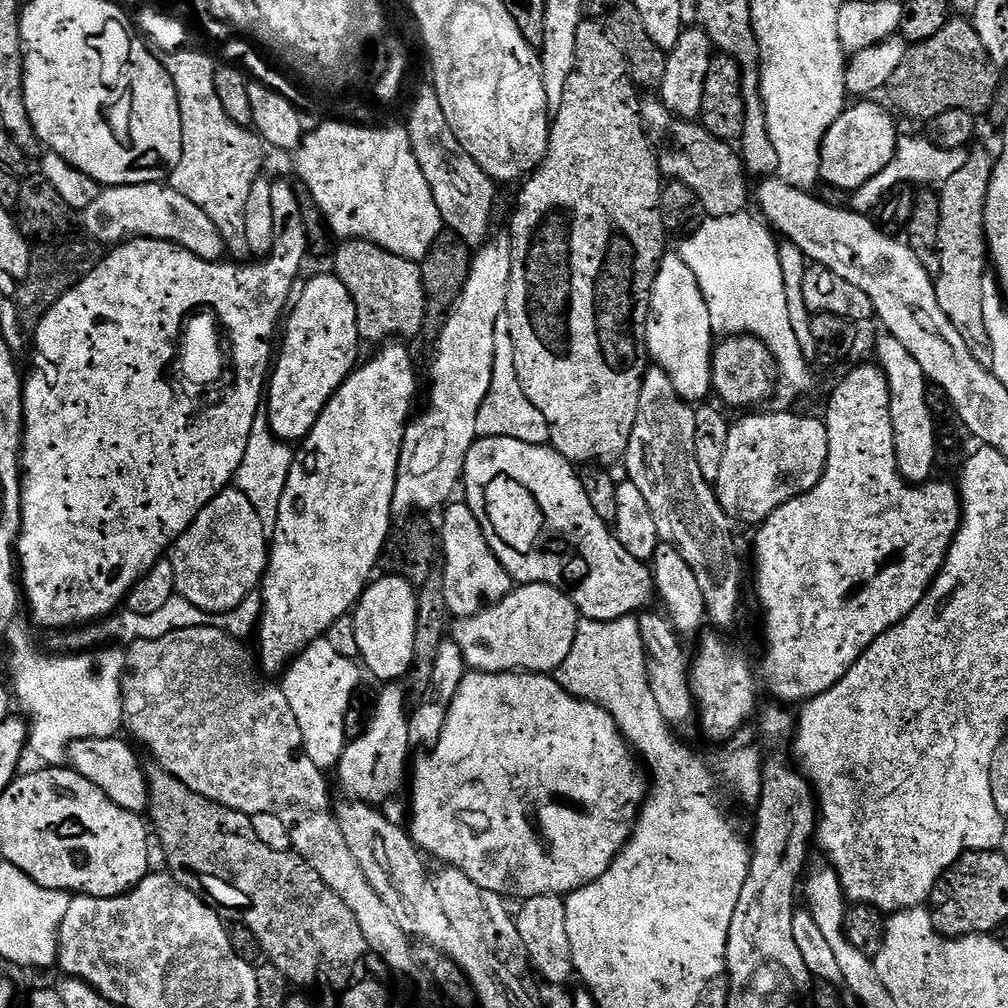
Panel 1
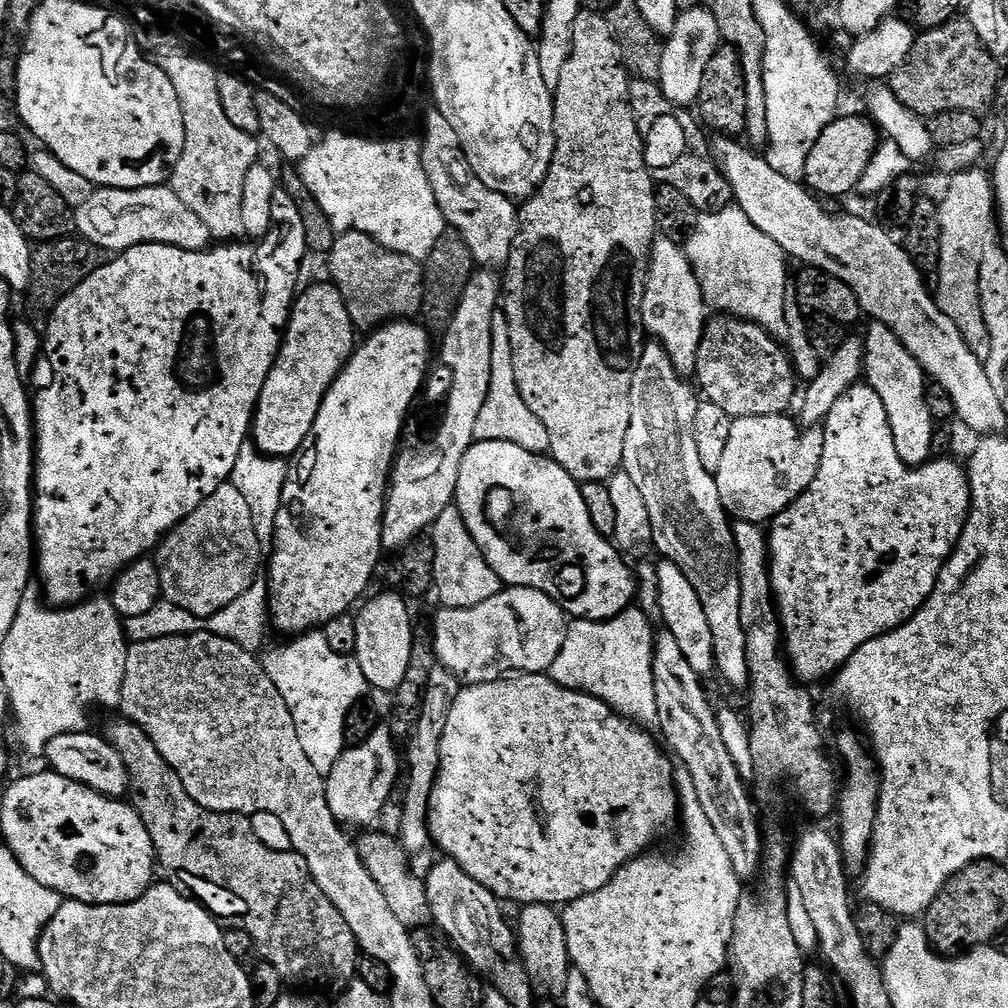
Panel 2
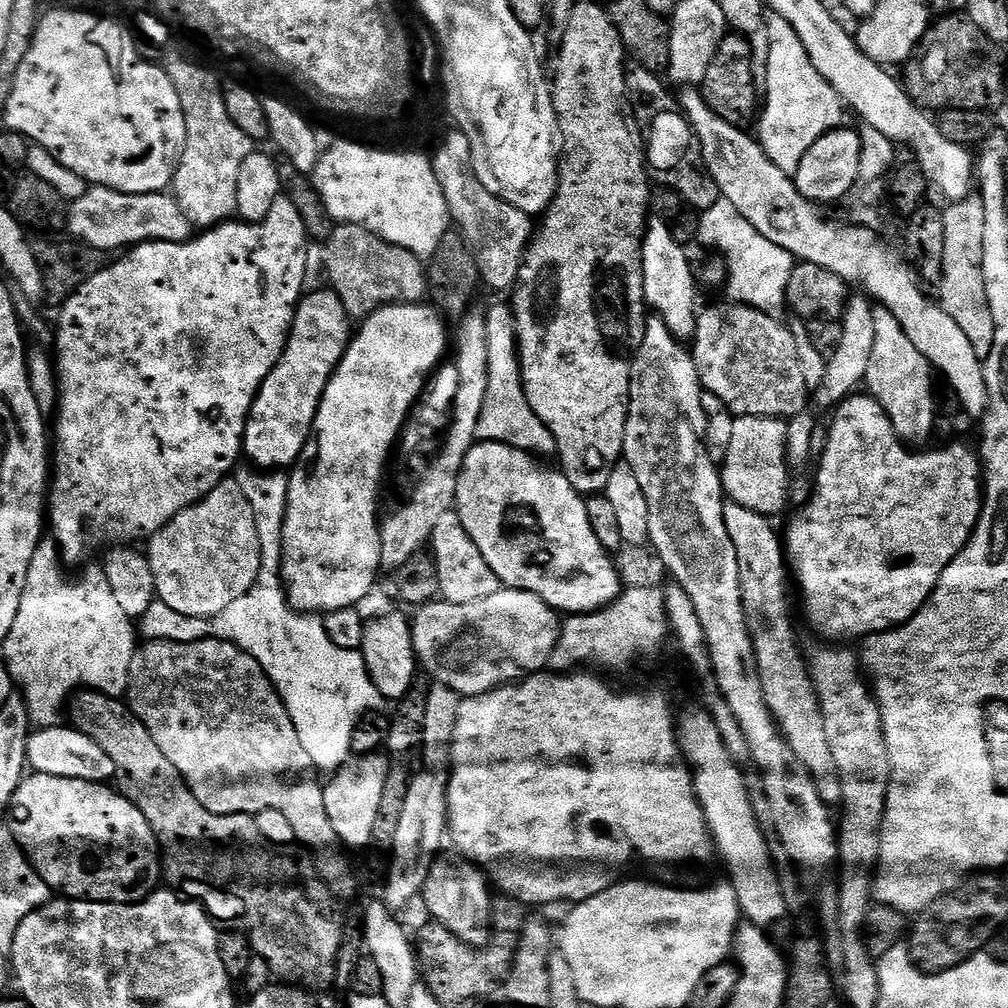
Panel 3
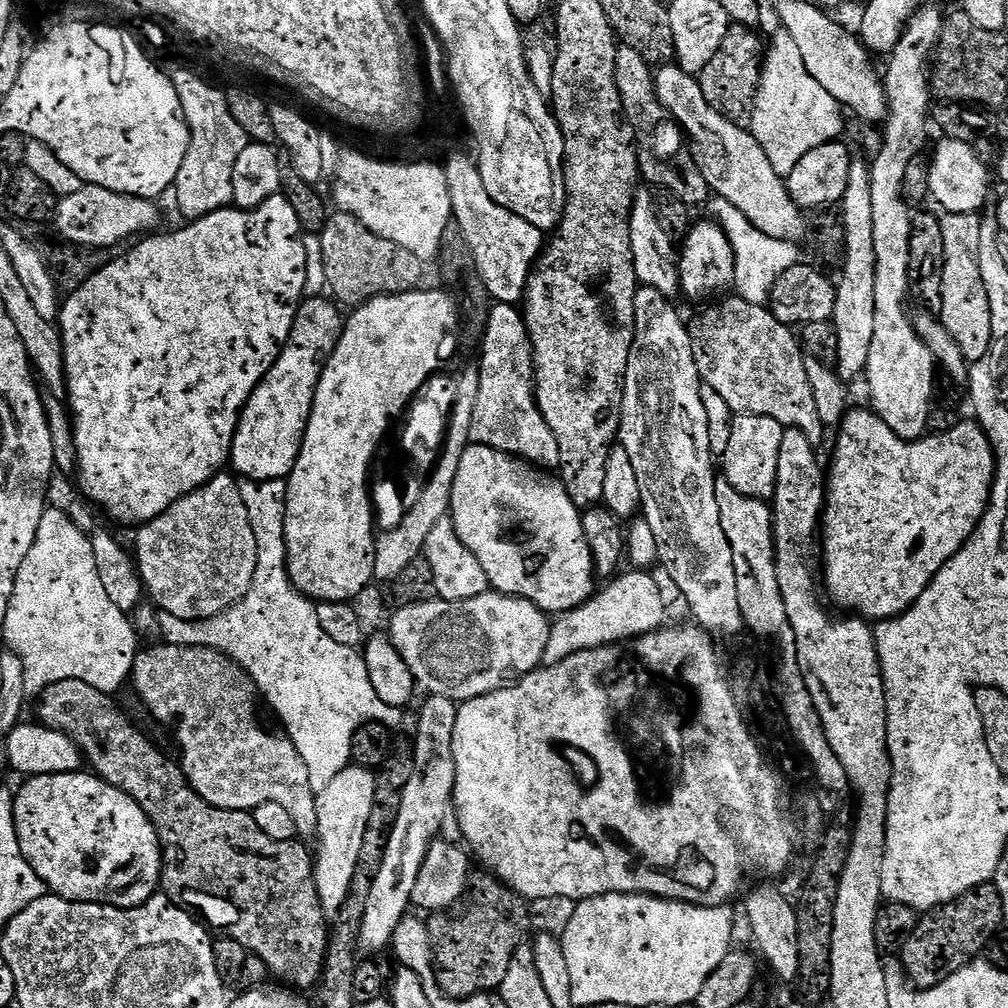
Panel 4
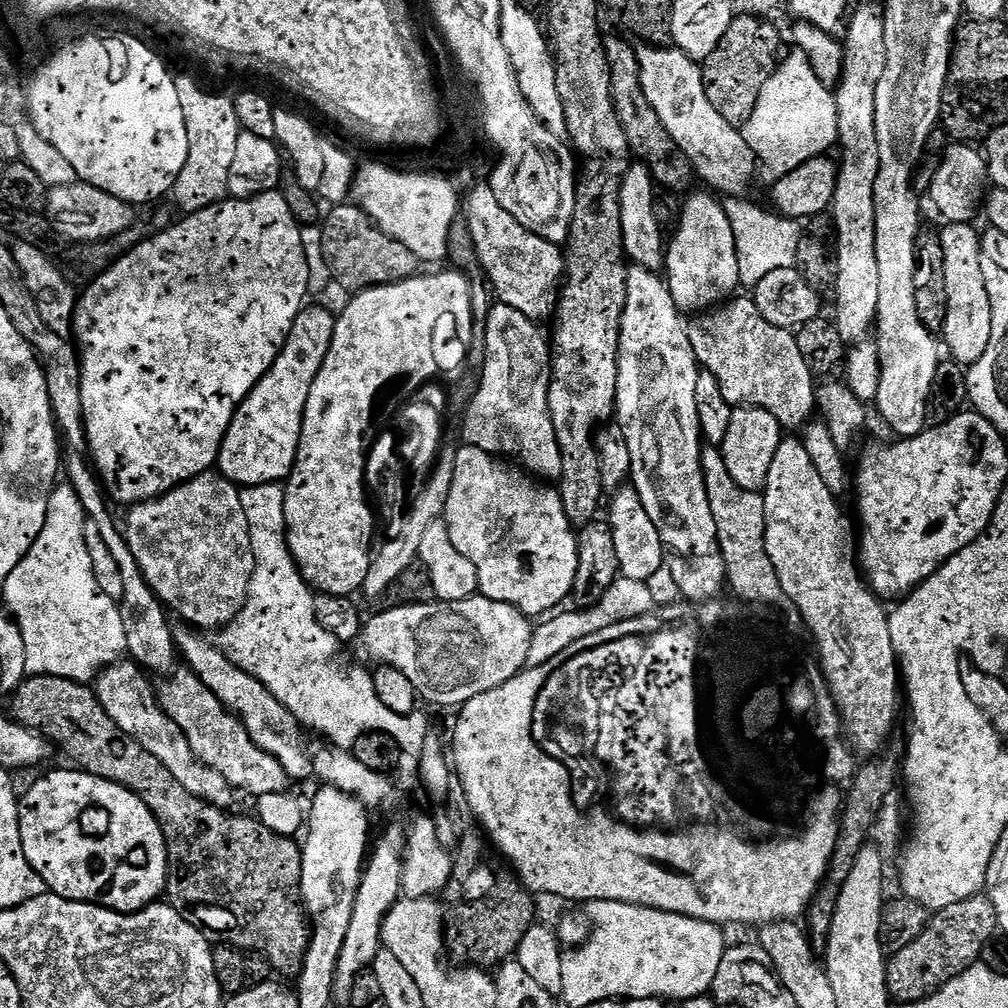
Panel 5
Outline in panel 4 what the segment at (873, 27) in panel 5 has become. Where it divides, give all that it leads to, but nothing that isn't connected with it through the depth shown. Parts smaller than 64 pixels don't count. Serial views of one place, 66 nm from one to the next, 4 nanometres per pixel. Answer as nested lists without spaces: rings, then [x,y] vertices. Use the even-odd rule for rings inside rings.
[[[853,159],[850,166],[849,184],[842,201],[844,216],[842,227],[844,230],[843,256],[844,273],[836,284],[836,305],[832,315],[831,324],[836,327],[838,334],[838,358],[834,368],[841,380],[852,382],[855,376],[865,375],[868,359],[870,358],[870,342],[874,342],[874,278],[876,277],[876,259],[874,258],[874,214],[870,206],[870,174],[872,169],[867,159]]]

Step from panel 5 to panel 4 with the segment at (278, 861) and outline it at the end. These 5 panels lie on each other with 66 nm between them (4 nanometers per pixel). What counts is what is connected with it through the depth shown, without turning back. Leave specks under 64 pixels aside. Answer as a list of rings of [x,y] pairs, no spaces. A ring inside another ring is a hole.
[[[63,680],[62,682],[54,682],[43,692],[39,693],[40,700],[40,716],[39,723],[46,728],[52,728],[55,732],[66,734],[66,738],[70,738],[80,747],[83,759],[92,763],[91,771],[100,779],[104,780],[110,786],[114,786],[118,790],[122,790],[130,798],[134,798],[134,802],[138,802],[138,806],[146,814],[146,818],[150,818],[150,822],[156,828],[156,833],[160,839],[160,852],[164,856],[164,868],[160,871],[160,882],[162,892],[165,896],[172,897],[174,903],[181,905],[193,913],[202,917],[203,923],[209,929],[215,930],[217,933],[228,936],[232,940],[237,940],[240,945],[249,952],[249,954],[262,958],[262,962],[266,962],[269,973],[273,977],[276,976],[277,981],[283,982],[285,985],[291,986],[296,990],[305,990],[304,988],[312,988],[321,983],[324,974],[324,963],[328,954],[328,946],[330,939],[330,920],[324,911],[322,902],[318,898],[318,890],[316,889],[316,869],[314,867],[314,856],[308,848],[299,839],[294,840],[275,840],[270,838],[270,834],[265,834],[258,827],[258,822],[254,822],[252,812],[235,812],[234,810],[226,810],[225,808],[215,808],[213,804],[208,804],[200,797],[193,788],[188,785],[188,780],[184,776],[184,769],[180,767],[175,759],[171,760],[166,753],[160,752],[160,748],[151,740],[150,737],[144,736],[144,732],[116,705],[117,697],[115,695],[98,690],[94,686],[90,686],[90,682],[82,682],[81,680]]]

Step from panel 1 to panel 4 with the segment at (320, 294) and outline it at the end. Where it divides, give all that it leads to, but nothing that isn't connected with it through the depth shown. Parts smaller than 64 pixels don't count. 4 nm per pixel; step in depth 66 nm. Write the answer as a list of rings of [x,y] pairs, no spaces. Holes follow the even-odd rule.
[[[316,296],[313,300],[308,298],[301,303],[290,330],[290,338],[284,343],[280,357],[264,376],[263,382],[252,391],[251,398],[240,413],[230,457],[231,471],[237,477],[257,481],[287,481],[288,475],[294,470],[310,410],[314,406],[318,382],[344,333],[345,317],[340,316],[341,309],[331,299],[328,300]]]

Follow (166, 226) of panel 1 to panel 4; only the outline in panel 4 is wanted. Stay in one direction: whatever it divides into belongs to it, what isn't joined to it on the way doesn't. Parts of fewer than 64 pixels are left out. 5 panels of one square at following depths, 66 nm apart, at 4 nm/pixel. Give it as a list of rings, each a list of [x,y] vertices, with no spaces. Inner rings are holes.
[[[93,184],[70,194],[59,201],[54,217],[54,225],[63,239],[83,244],[90,248],[111,249],[111,244],[128,240],[131,236],[152,234],[160,224],[160,212],[151,199],[142,196],[123,196],[114,190],[99,188]]]

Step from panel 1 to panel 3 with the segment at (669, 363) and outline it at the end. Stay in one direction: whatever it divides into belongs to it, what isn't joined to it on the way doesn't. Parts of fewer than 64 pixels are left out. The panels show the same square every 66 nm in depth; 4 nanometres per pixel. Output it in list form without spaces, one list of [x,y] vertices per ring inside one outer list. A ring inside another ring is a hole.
[[[649,219],[644,230],[642,254],[642,278],[644,279],[644,303],[652,308],[660,321],[681,342],[691,341],[696,328],[698,305],[696,306],[697,277],[692,276],[692,264],[684,248],[672,237],[669,221]]]

